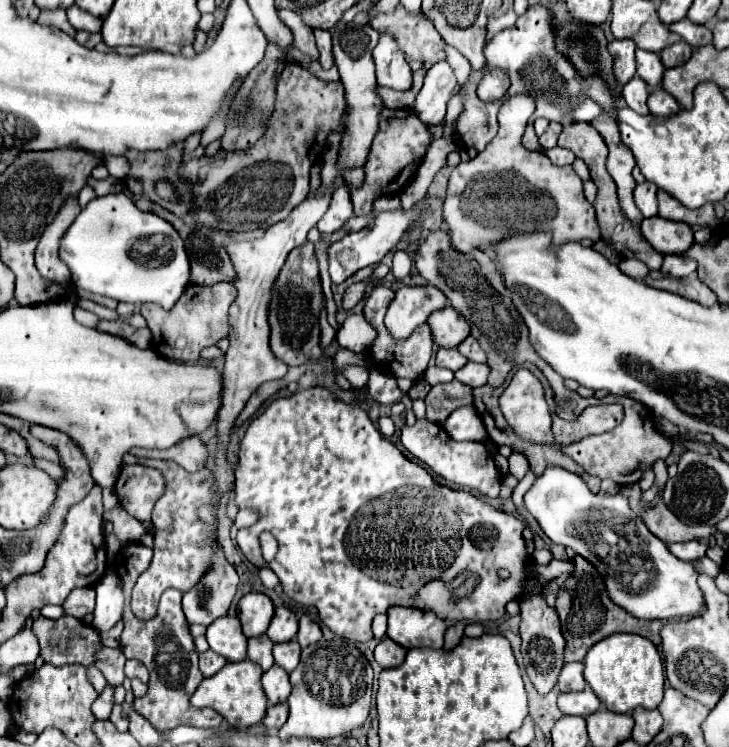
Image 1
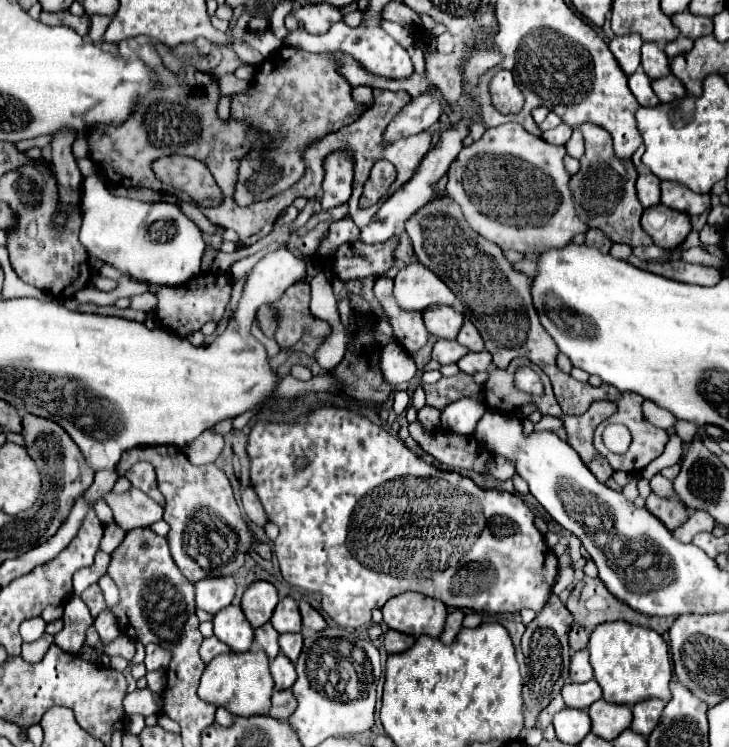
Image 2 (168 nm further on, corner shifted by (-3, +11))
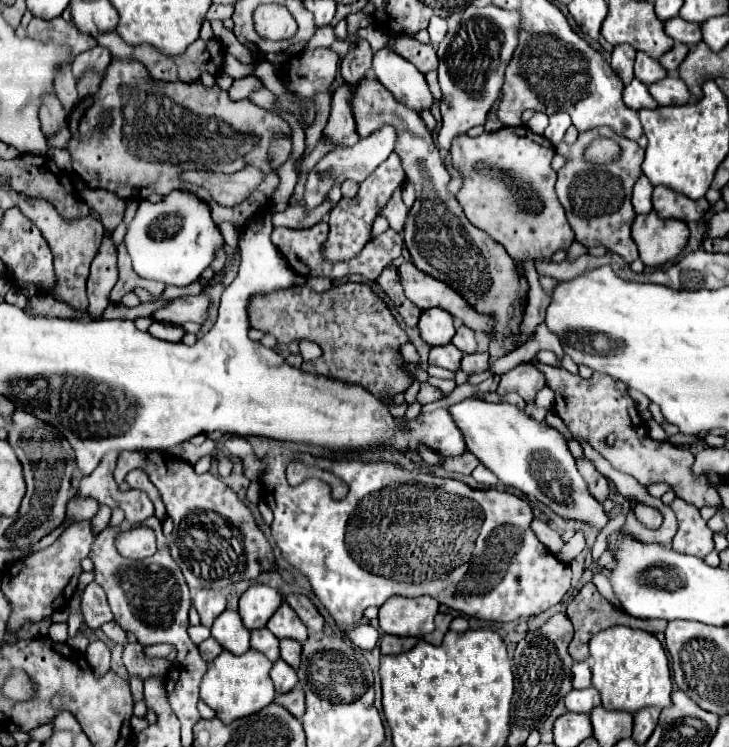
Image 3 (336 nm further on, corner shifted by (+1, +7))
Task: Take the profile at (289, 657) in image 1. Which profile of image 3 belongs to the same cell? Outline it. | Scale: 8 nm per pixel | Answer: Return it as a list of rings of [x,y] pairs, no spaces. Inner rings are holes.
[[[282,639],[282,641],[280,641],[280,651],[282,651],[280,657],[282,657],[288,665],[292,665],[294,669],[298,669],[302,645],[300,645],[298,641],[294,641],[294,639]]]

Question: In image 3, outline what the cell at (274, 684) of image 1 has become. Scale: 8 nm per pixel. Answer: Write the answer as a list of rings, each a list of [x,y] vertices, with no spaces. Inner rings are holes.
[[[278,659],[278,661],[274,663],[274,667],[272,667],[272,671],[270,671],[270,677],[272,677],[274,685],[276,685],[276,693],[278,693],[278,695],[288,693],[288,691],[292,691],[292,689],[298,685],[296,671],[294,671],[288,663],[284,663],[282,659]]]

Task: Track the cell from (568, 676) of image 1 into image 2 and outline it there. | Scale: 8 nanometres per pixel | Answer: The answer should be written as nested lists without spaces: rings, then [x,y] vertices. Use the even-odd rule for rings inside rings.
[[[576,651],[570,659],[570,681],[574,683],[586,683],[594,677],[590,661],[588,661],[588,651]]]

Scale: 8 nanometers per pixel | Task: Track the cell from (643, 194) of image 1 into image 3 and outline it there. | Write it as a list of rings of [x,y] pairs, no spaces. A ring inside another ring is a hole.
[[[642,175],[636,185],[634,185],[634,193],[632,193],[632,205],[636,209],[636,213],[650,213],[652,211],[652,183],[648,181],[646,175]]]

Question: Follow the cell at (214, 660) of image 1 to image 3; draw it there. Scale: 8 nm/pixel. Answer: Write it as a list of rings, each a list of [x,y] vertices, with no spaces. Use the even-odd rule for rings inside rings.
[[[208,637],[206,641],[202,641],[198,645],[198,651],[200,651],[200,657],[206,661],[206,663],[212,663],[220,653],[222,653],[222,645],[218,645],[216,639]]]

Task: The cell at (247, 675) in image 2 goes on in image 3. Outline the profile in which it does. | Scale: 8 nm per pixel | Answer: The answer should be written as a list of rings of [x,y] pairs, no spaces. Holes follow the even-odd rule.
[[[250,649],[244,655],[234,655],[230,651],[222,651],[220,657],[216,657],[210,665],[208,671],[202,679],[200,685],[200,697],[206,701],[208,707],[212,707],[216,711],[216,717],[224,723],[232,723],[240,717],[252,715],[260,709],[264,709],[266,705],[270,705],[276,697],[274,691],[274,683],[270,679],[270,669],[272,669],[272,661]]]

